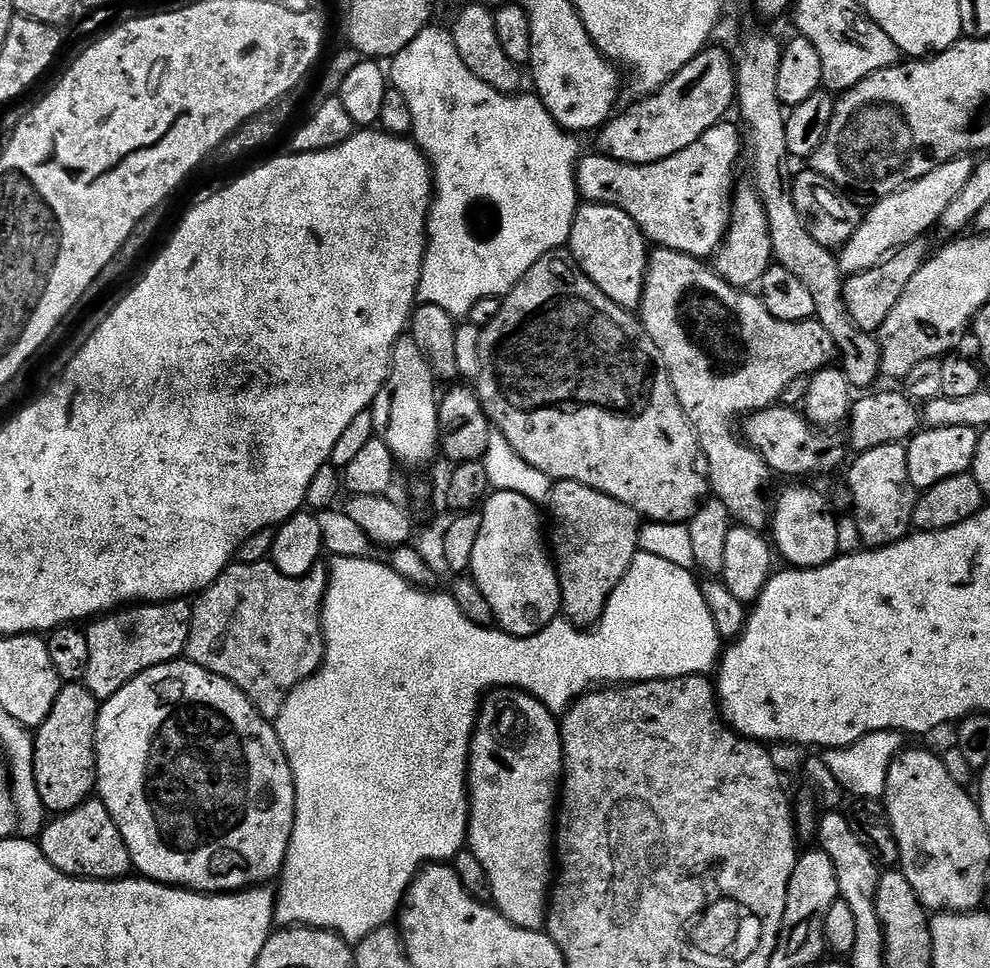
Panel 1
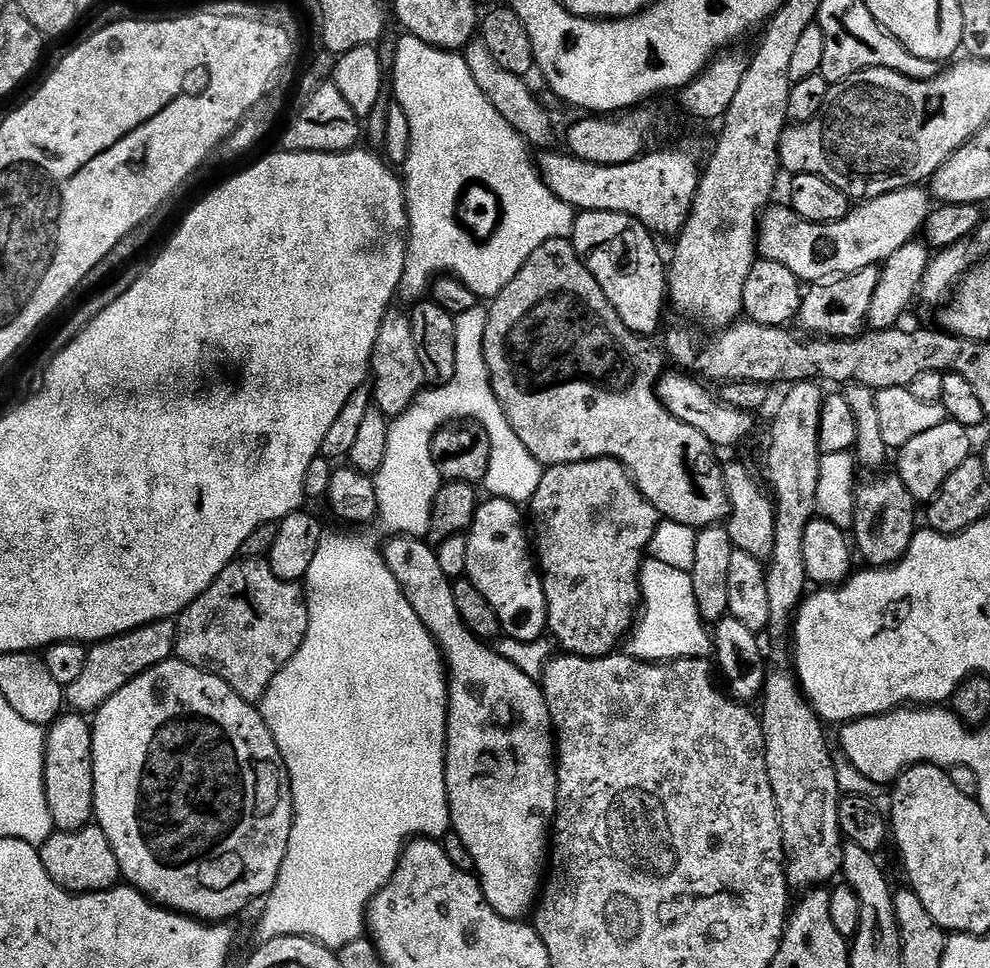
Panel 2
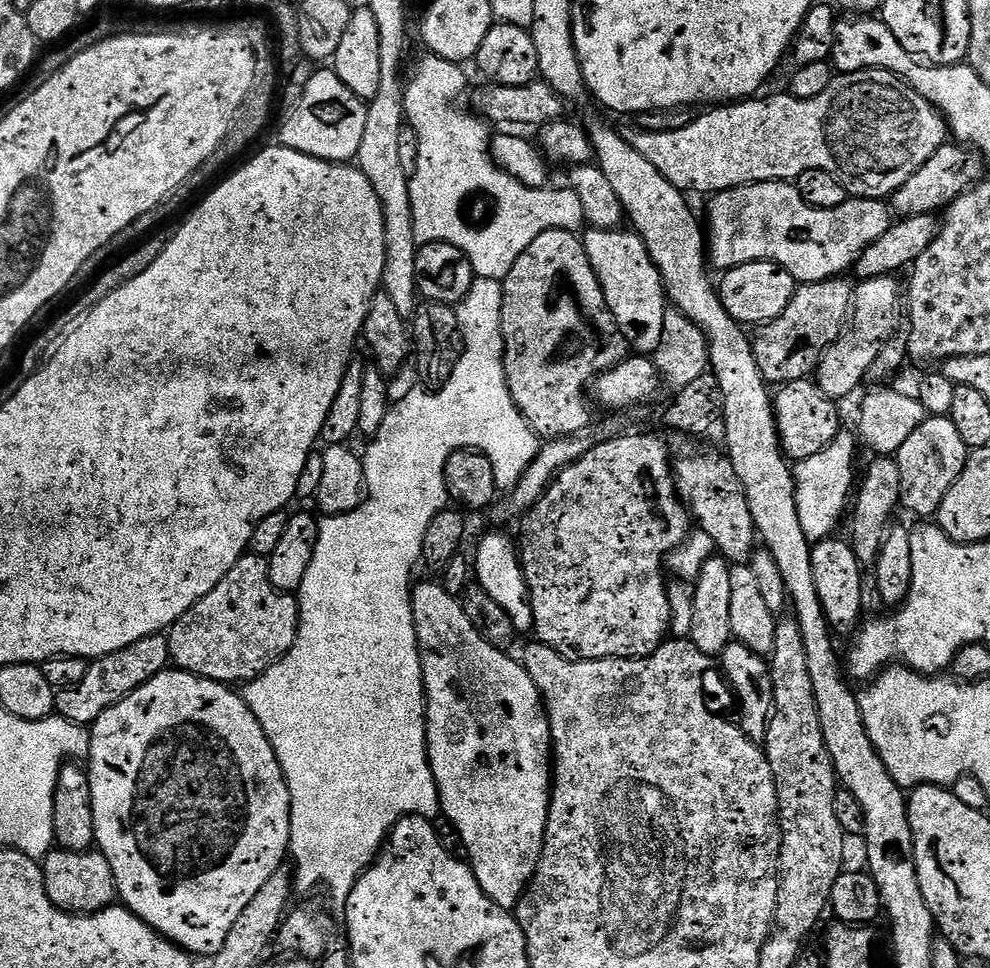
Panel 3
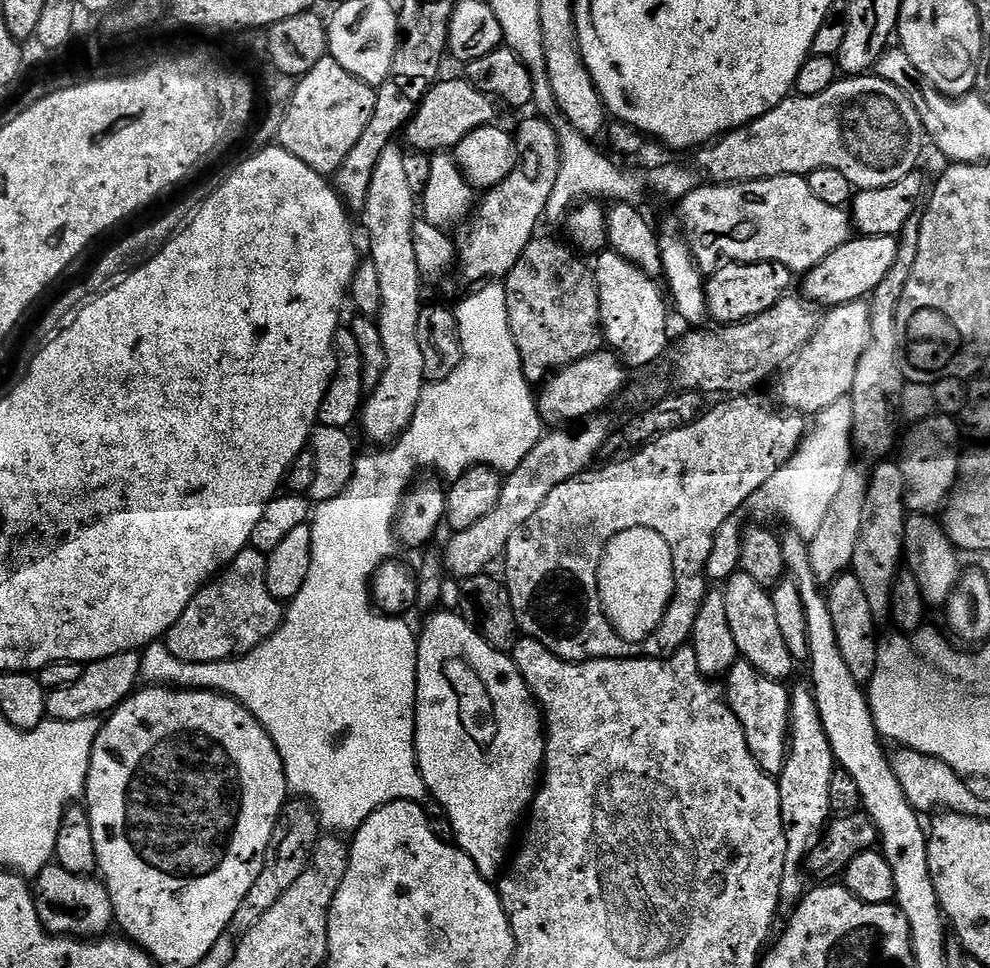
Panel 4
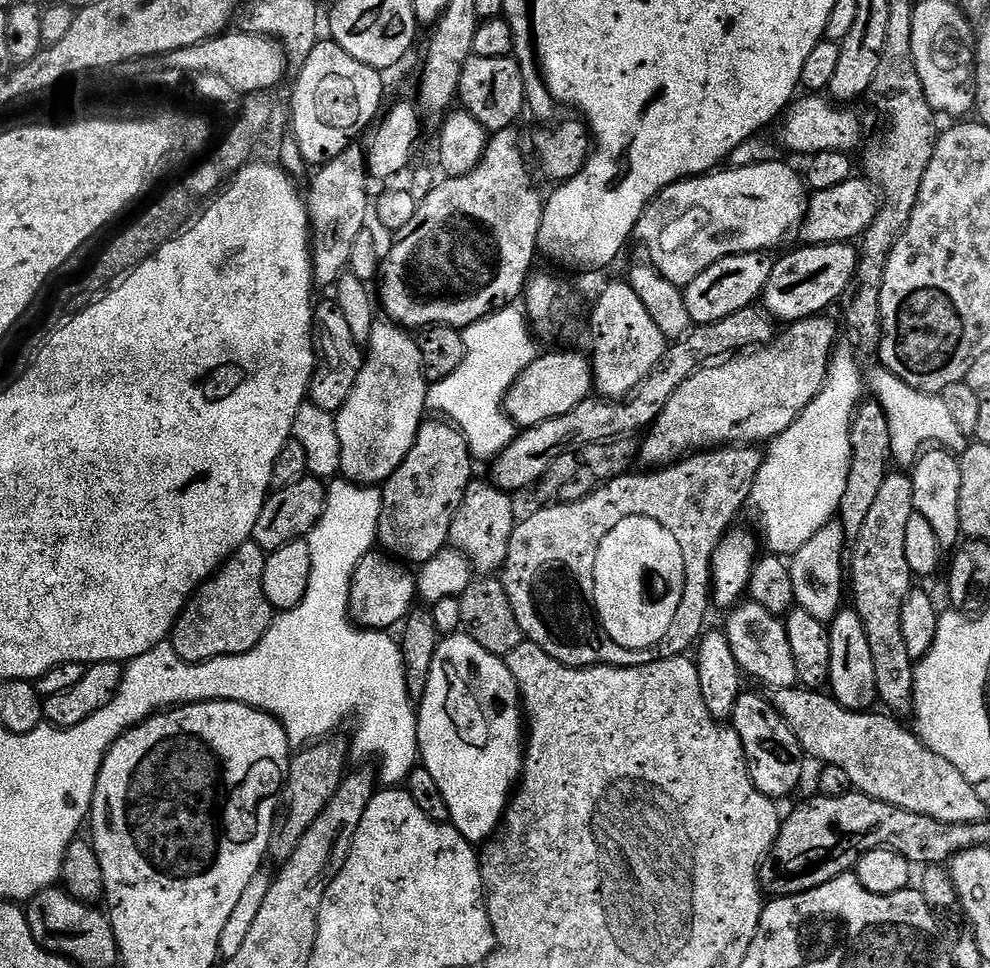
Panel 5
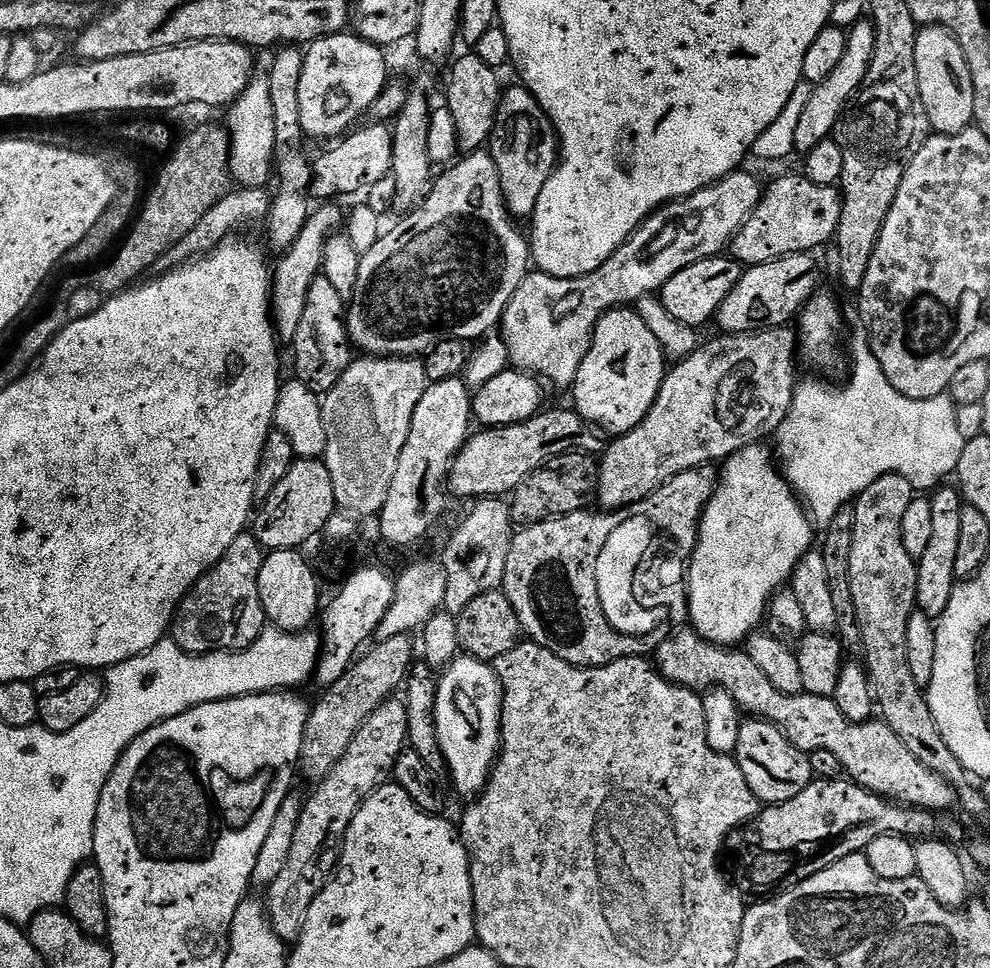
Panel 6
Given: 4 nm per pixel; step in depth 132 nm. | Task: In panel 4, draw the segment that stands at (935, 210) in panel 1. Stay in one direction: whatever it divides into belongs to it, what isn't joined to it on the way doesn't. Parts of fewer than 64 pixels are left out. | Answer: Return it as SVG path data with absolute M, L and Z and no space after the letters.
M775 176L769 180L747 180L737 184L705 183L705 188L693 187L684 200L679 201L682 239L687 245L696 267L711 274L725 262L761 264L767 260L786 266L794 274L809 272L826 254L838 250L853 235L849 213L844 208L826 206L810 191L802 176Z

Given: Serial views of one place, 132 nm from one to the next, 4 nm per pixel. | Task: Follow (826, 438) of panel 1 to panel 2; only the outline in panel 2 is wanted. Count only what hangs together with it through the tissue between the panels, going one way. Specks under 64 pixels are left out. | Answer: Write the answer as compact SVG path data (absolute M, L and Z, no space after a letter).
M675 370L665 371L656 384L656 396L678 418L678 422L686 422L686 426L694 426L702 438L706 438L712 443L713 449L732 448L735 444L740 444L752 432L753 413L743 412L741 408L732 408L729 404L724 403L721 399L711 396L705 385L699 379L691 380L691 375L683 371Z

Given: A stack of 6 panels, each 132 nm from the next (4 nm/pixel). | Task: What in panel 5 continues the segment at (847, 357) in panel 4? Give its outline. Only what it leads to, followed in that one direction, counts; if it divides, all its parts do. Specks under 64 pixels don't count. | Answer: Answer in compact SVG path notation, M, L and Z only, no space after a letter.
M821 314L789 323L785 327L788 329L771 342L729 355L719 362L709 362L686 378L686 382L670 394L670 402L666 402L662 414L658 414L652 427L640 440L639 463L644 466L667 466L701 450L721 446L760 446L782 435L802 415L806 406L814 402L828 377L828 364L838 343L836 328L828 318Z

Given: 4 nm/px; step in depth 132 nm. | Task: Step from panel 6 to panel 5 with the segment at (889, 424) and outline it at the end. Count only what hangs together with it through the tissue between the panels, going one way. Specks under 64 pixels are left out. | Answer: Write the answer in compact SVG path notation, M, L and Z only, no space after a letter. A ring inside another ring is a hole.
M837 343L828 377L814 402L763 453L750 504L760 511L769 553L791 558L839 513L846 474L850 474L850 426L865 395L859 362L851 344ZM880 366L872 376L872 392L874 399L884 407L886 418L890 422L890 438L892 439L893 461L905 466L916 463L917 456L929 446L945 449L953 454L959 454L966 447L966 438L958 425L954 423L954 417L942 402L939 394L931 392L919 392L914 386L906 386L902 378L890 374L888 369Z

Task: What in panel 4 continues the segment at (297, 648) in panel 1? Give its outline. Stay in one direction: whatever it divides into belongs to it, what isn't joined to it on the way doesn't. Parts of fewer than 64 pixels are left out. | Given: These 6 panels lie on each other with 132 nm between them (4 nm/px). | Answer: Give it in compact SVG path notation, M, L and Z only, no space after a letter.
M249 546L227 568L200 589L186 606L182 618L166 633L170 654L183 664L209 664L235 660L265 644L284 623L285 609L266 586L268 557Z

